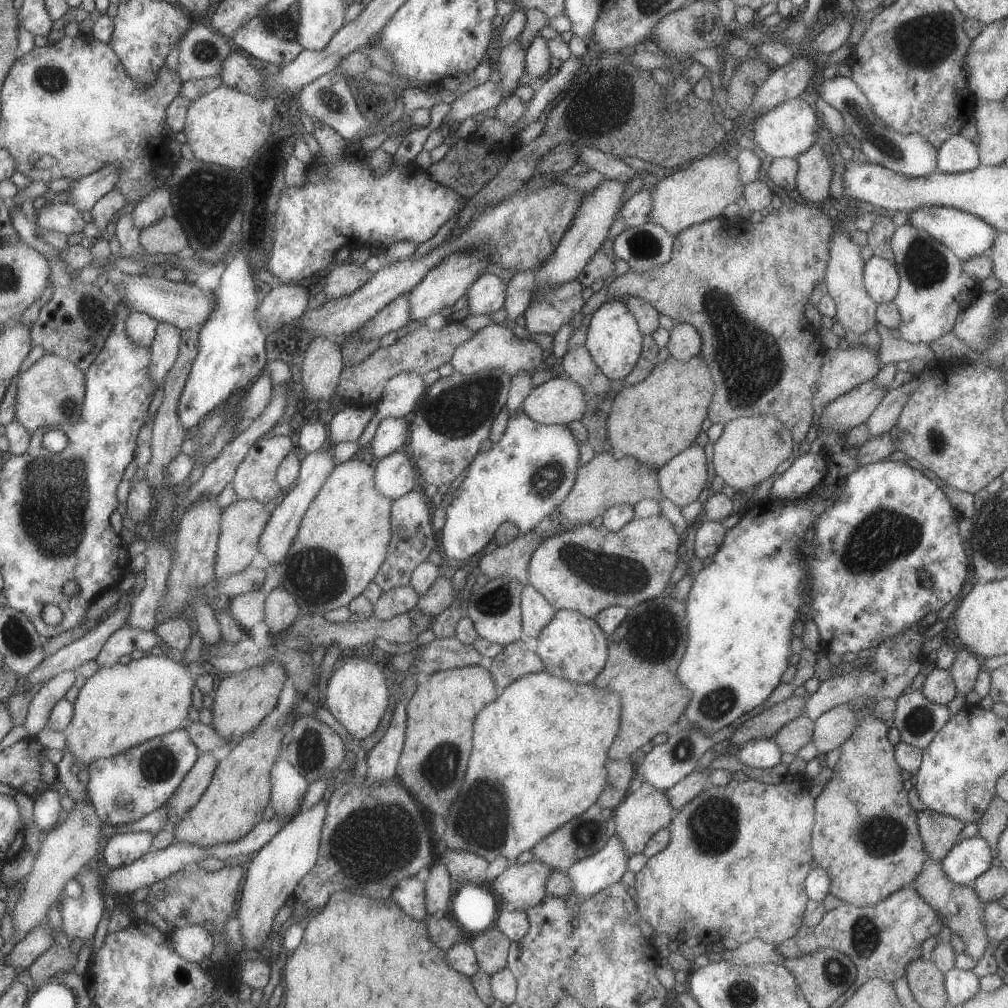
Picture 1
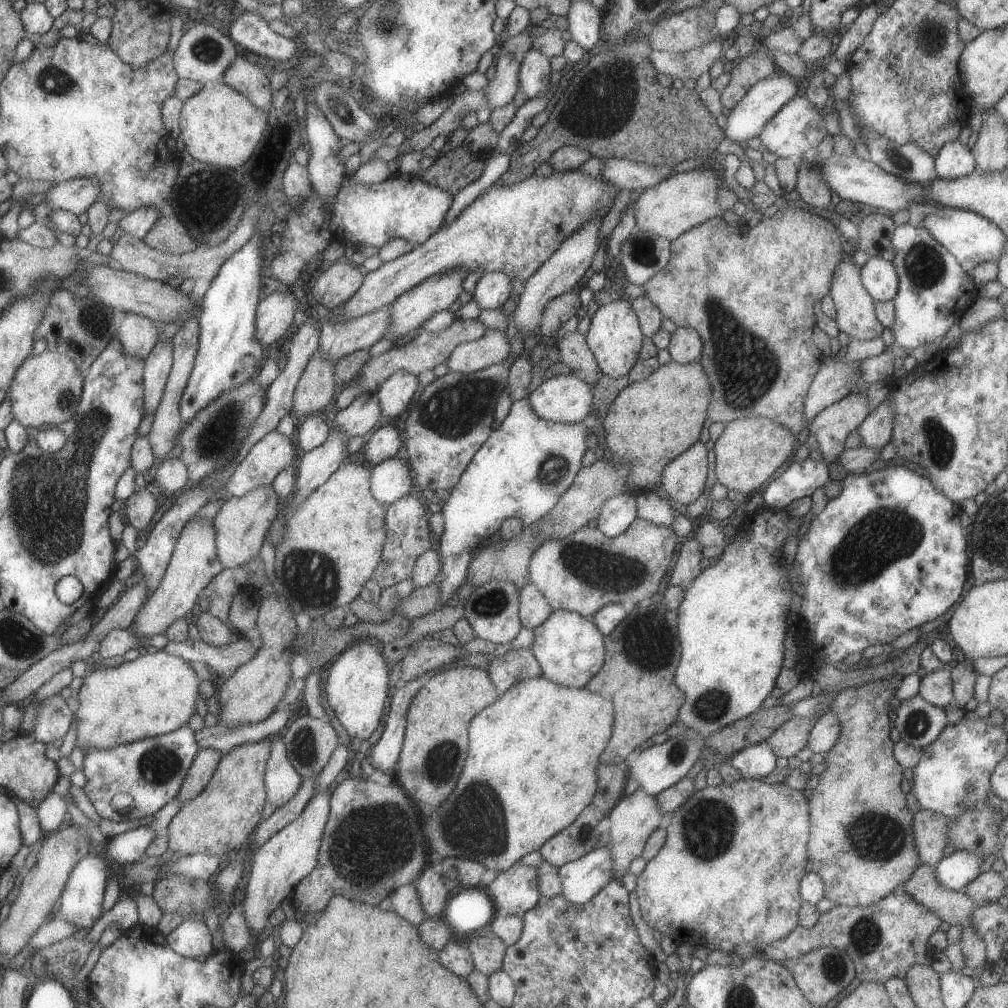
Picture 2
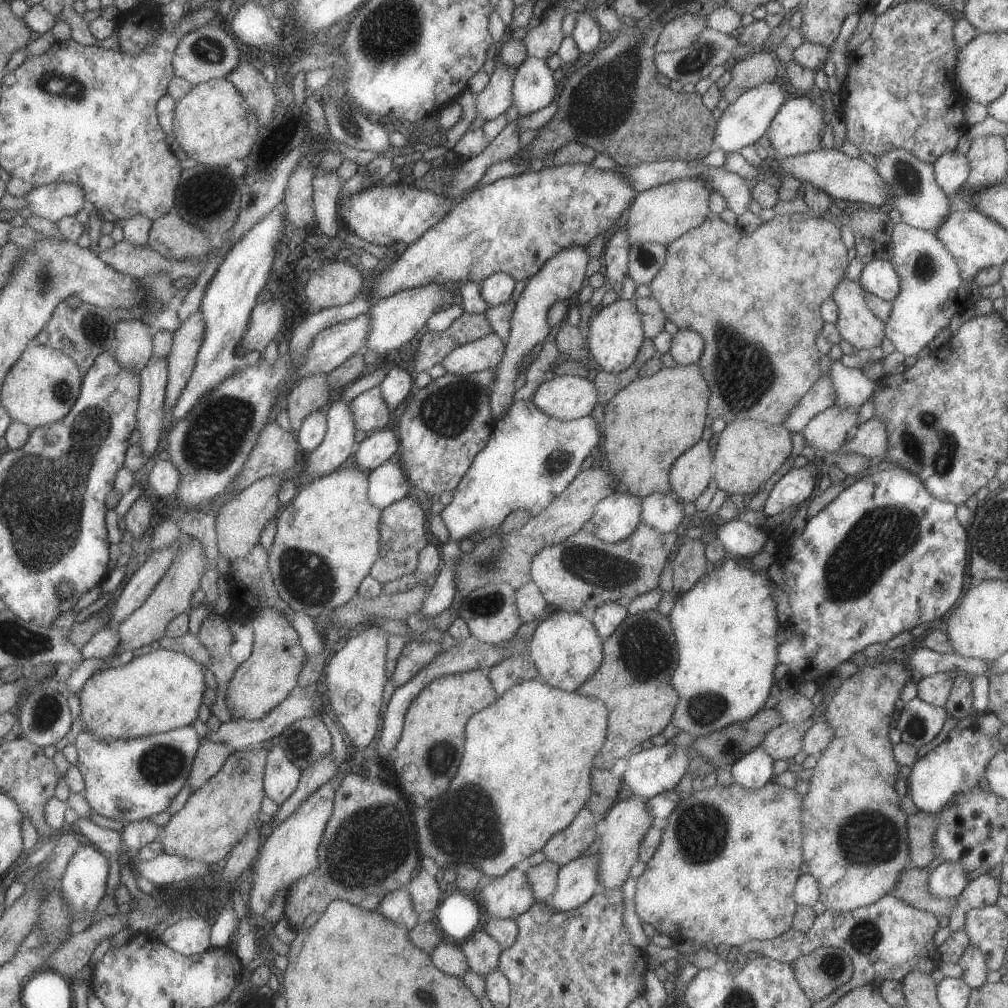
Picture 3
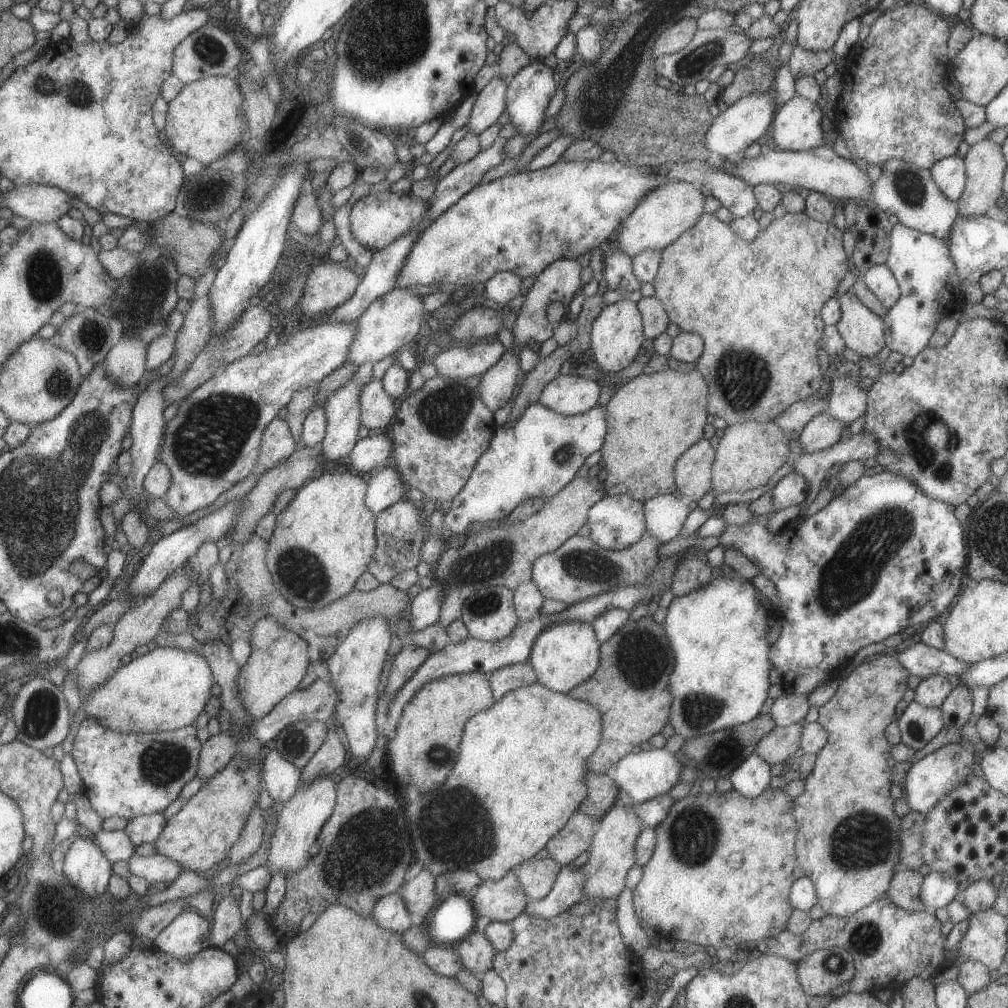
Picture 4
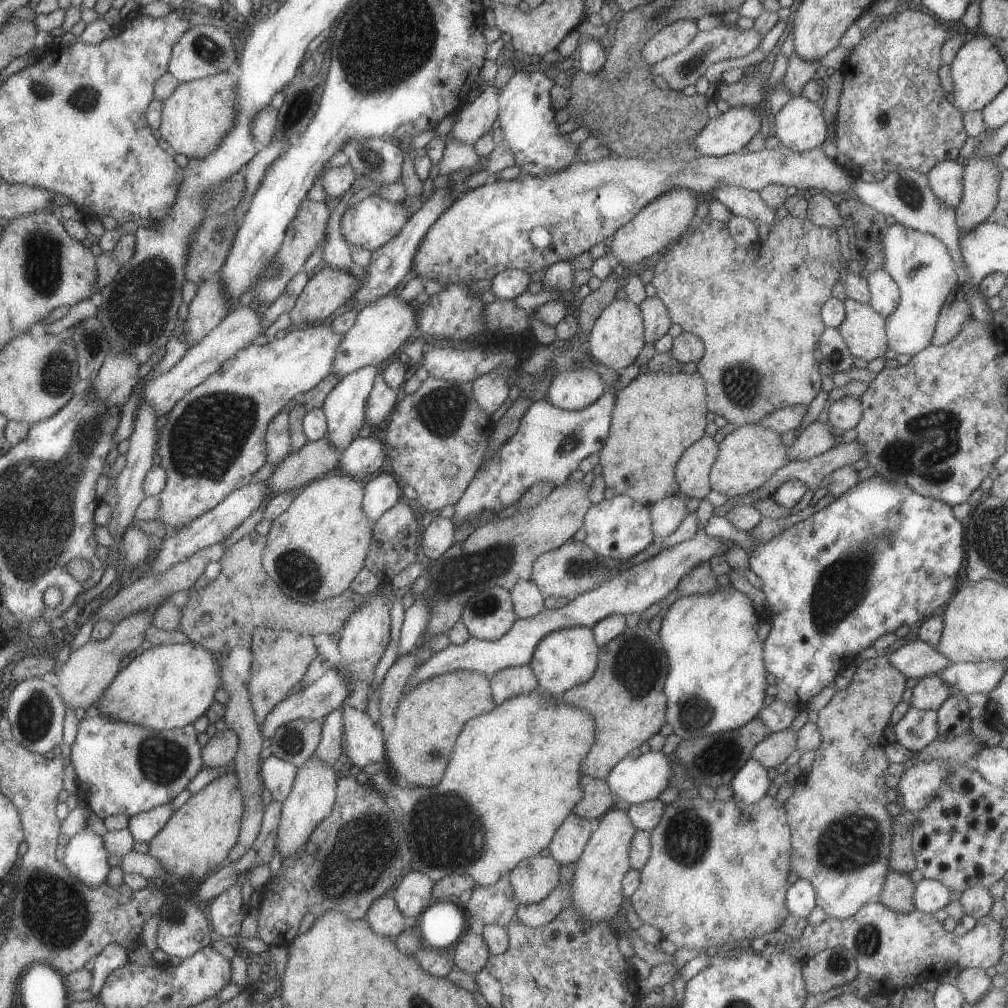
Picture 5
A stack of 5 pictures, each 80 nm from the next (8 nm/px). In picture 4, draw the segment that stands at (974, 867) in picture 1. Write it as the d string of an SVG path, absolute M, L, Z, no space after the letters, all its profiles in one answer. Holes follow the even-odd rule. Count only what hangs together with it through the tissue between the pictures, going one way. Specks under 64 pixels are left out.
M929 871L920 884L920 899L927 911L933 912L955 898L957 894L956 878L939 871Z

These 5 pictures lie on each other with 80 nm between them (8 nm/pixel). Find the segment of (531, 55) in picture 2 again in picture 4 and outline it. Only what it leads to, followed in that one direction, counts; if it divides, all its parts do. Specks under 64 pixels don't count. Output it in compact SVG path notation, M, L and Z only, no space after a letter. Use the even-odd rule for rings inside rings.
M531 59L527 66L521 67L507 80L505 111L509 115L509 122L517 125L519 129L518 134L529 136L545 121L543 119L543 112L545 112L545 108L549 104L555 89L561 86L555 84L551 73L552 69L547 67L542 59Z

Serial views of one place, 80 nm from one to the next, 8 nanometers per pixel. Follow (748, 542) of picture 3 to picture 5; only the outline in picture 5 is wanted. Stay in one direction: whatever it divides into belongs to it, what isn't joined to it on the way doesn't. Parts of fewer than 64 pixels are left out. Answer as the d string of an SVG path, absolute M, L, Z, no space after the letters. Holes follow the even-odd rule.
M877 474L861 481L855 486L840 494L833 502L804 520L785 529L777 536L761 542L759 538L752 537L753 548L748 552L748 565L759 578L762 585L762 592L765 595L771 614L771 628L766 640L763 643L762 657L767 672L775 676L776 694L773 696L778 701L795 705L798 710L806 708L806 702L818 694L824 686L827 686L835 675L847 664L851 663L858 651L865 650L871 643L887 632L895 632L903 624L911 627L923 618L929 618L941 611L945 604L953 596L957 582L957 570L963 562L963 526L951 513L951 507L943 501L931 497L924 497L911 490L907 485L900 485L895 481L887 481Z

